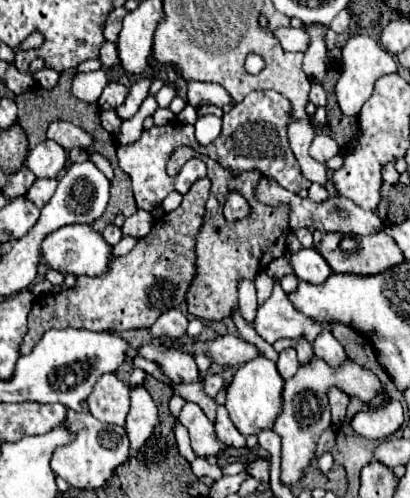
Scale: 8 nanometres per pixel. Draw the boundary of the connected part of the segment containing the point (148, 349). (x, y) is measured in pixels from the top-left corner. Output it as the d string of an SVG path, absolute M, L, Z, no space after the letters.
M148 344L140 348L140 356L158 364L160 370L174 382L196 382L198 380L198 368L196 362L190 354L176 350L176 348L168 348L164 344Z

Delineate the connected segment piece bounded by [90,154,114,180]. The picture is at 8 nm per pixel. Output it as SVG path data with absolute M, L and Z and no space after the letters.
M90 154L90 160L96 164L96 168L98 168L106 178L110 178L110 180L112 180L114 172L112 172L112 166L108 164L108 160L104 160L100 154Z

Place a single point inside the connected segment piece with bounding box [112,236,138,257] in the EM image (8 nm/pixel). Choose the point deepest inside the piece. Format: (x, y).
(126, 244)

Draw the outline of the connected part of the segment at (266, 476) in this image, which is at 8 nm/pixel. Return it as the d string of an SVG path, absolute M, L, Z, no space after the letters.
M258 458L254 462L248 462L246 472L252 478L256 478L258 482L268 482L270 480L270 460L268 458Z

